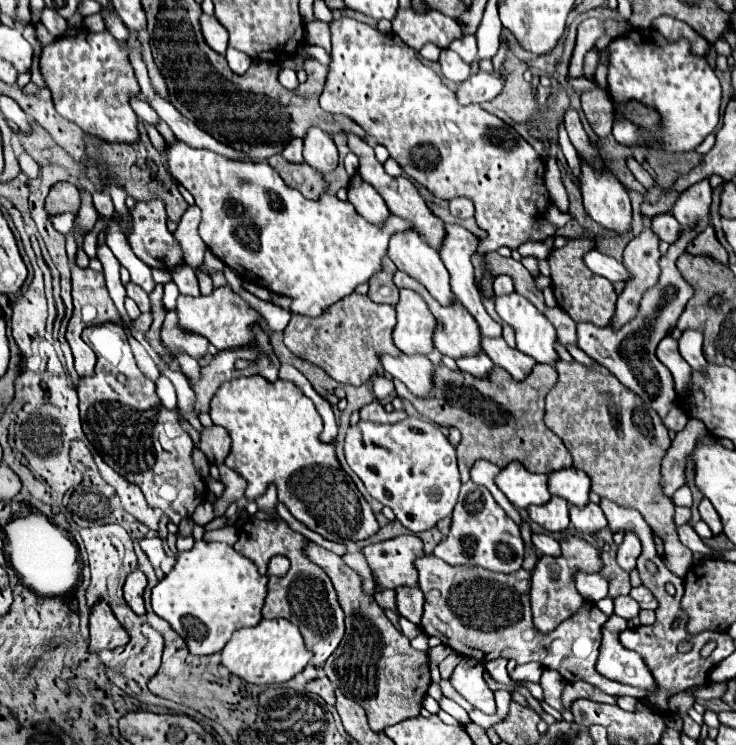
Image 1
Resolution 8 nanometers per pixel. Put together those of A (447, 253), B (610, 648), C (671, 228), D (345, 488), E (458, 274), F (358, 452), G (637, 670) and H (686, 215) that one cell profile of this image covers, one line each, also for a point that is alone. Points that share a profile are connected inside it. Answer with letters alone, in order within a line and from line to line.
A E
B G
C
D
F
H

